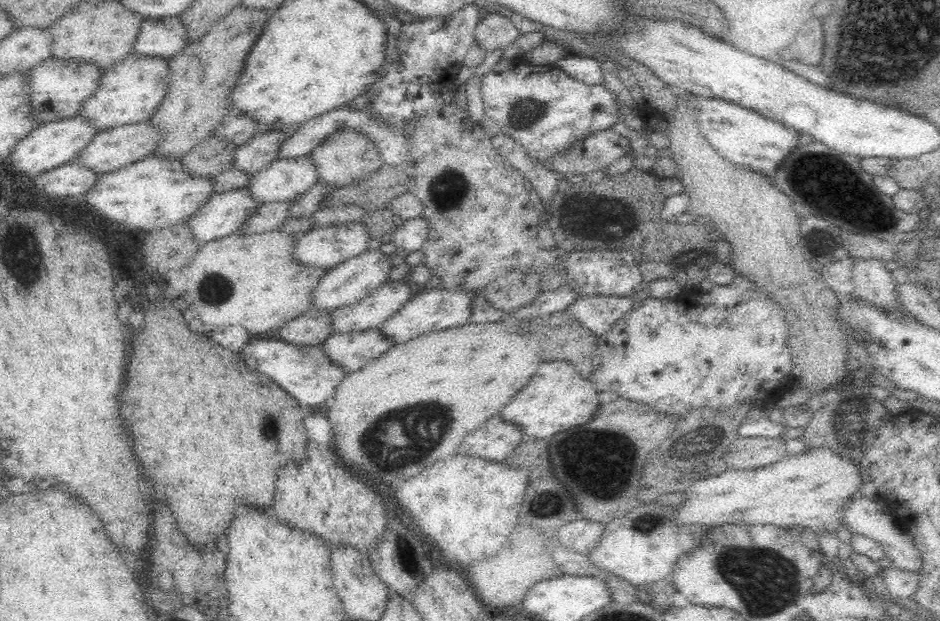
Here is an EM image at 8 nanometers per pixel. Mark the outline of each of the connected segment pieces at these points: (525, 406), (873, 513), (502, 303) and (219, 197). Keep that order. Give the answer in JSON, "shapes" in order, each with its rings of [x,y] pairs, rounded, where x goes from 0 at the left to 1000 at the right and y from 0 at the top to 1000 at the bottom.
{"shapes":[[[[606,580],[598,583],[579,583],[572,589],[572,599],[564,615],[532,660],[532,673],[540,683],[551,686],[562,705],[583,705],[606,686],[623,683],[630,667],[635,663],[636,630],[626,612],[619,612]]],[[[914,795],[906,797],[903,805],[905,805],[903,812],[900,810],[896,821],[896,847],[909,860],[915,860],[935,873],[941,886],[941,894],[950,902],[948,911],[976,924],[981,915],[979,889],[977,889],[970,863],[962,857],[951,841],[951,834],[943,821],[941,812],[937,805],[930,807],[930,804],[923,804]]],[[[538,440],[519,457],[519,464],[513,472],[516,485],[530,499],[543,504],[554,493],[557,493],[562,483],[570,477],[568,457],[557,454],[555,457],[555,441]]],[[[259,301],[253,306],[245,306],[245,309],[236,309],[236,312],[223,314],[221,322],[196,357],[199,361],[203,380],[215,395],[252,374],[257,356],[272,335],[274,335],[274,329],[267,320],[263,303]]]]}

